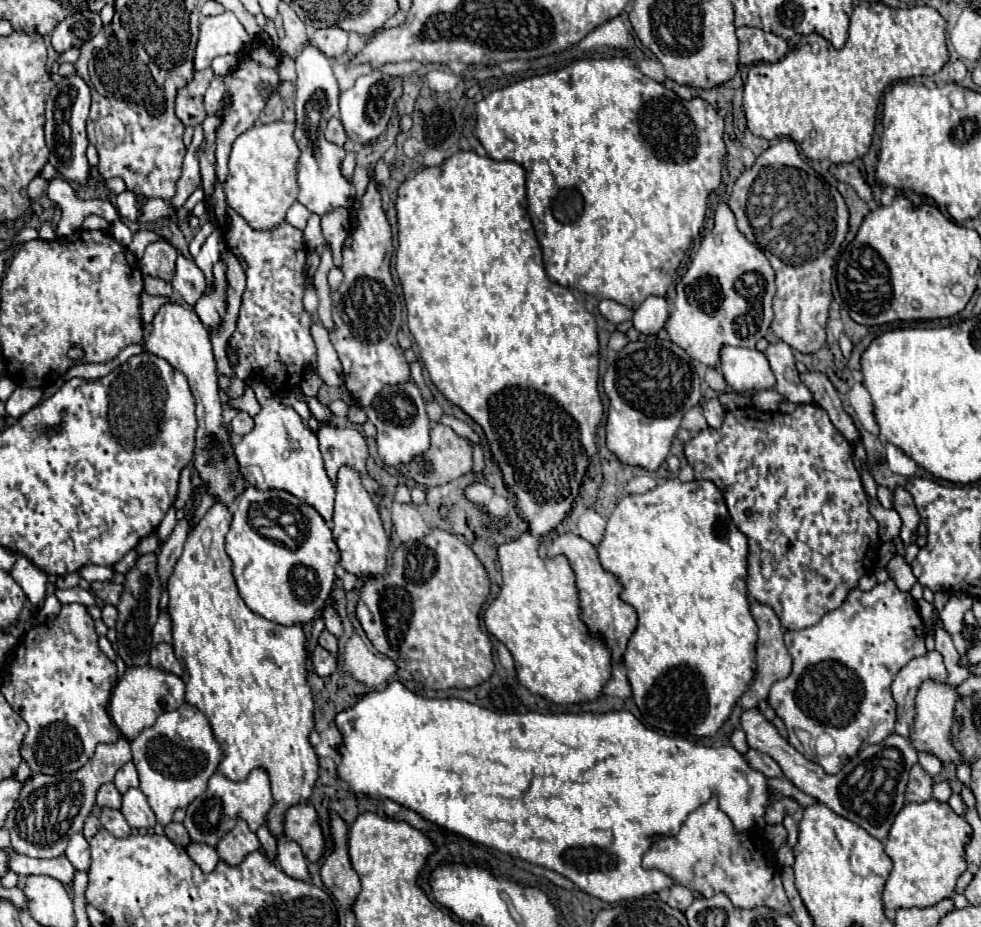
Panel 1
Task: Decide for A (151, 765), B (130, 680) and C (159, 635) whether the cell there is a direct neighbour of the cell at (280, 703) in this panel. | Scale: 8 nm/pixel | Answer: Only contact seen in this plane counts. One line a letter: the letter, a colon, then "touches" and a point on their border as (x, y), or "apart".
A: touches (211, 730)
B: touches (184, 687)
C: touches (171, 625)

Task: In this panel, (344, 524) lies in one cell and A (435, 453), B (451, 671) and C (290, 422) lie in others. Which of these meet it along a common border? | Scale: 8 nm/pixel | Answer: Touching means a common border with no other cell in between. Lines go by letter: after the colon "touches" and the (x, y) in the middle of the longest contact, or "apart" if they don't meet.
A: apart
B: touches (385, 571)
C: touches (334, 503)

